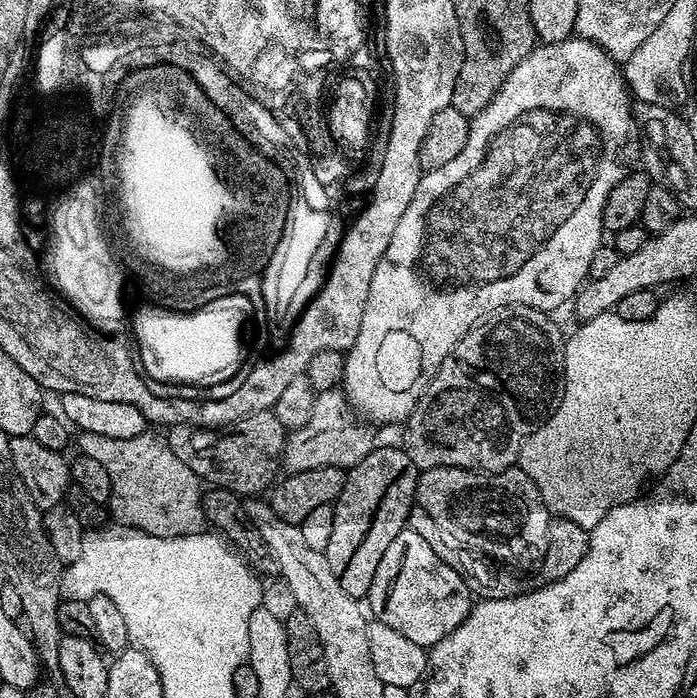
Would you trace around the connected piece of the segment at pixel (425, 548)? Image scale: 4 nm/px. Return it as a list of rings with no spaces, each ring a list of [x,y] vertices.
[[[406,526],[398,534],[398,538],[394,538],[394,542],[390,542],[386,554],[382,554],[382,562],[378,562],[378,571],[374,574],[374,582],[366,597],[367,607],[372,607],[371,615],[375,619],[398,630],[398,634],[410,638],[410,642],[418,642],[418,646],[422,646],[425,650],[442,642],[442,638],[446,638],[446,634],[450,634],[456,629],[468,616],[468,611],[471,610],[473,603],[474,596],[470,591],[469,581],[456,573],[450,566],[446,566],[446,562],[442,562],[438,558],[438,554],[434,554],[434,550],[430,550],[429,544],[418,534],[414,534],[414,530],[410,530]]]

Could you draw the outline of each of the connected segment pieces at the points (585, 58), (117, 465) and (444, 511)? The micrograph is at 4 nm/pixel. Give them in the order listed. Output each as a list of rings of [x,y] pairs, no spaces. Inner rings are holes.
[[[579,38],[540,44],[533,48],[525,60],[514,66],[510,78],[506,78],[498,94],[494,94],[494,98],[480,113],[471,117],[470,134],[466,138],[466,146],[462,146],[462,154],[457,154],[451,162],[446,162],[446,166],[427,169],[421,175],[418,190],[414,190],[414,198],[410,198],[410,206],[406,206],[406,214],[398,218],[398,226],[394,226],[390,246],[386,246],[386,254],[382,254],[370,278],[370,294],[362,310],[362,326],[358,330],[358,338],[354,338],[352,347],[344,358],[342,391],[347,403],[373,425],[407,421],[408,415],[419,402],[420,395],[426,390],[450,350],[454,350],[454,346],[458,346],[463,336],[484,317],[518,304],[552,314],[555,313],[555,308],[562,307],[567,300],[569,303],[589,279],[588,271],[594,258],[594,250],[602,246],[603,240],[600,239],[605,239],[602,210],[606,206],[606,198],[610,190],[633,171],[635,164],[632,163],[635,160],[637,163],[641,152],[640,125],[636,122],[634,100],[617,61],[607,56],[594,42]]]
[[[80,432],[78,438],[79,451],[96,459],[110,474],[112,496],[107,507],[115,523],[155,536],[189,536],[205,527],[202,482],[161,437],[102,438],[102,434]]]
[[[454,466],[423,469],[416,478],[415,503],[422,510],[426,510],[426,514],[430,514],[430,518],[434,518],[434,522],[438,522],[438,526],[446,530],[446,534],[456,539],[456,543],[497,565],[509,564],[512,568],[528,568],[532,564],[533,567],[539,565],[546,554],[550,513],[542,502],[538,486],[534,486],[531,478],[521,472],[519,467],[513,466],[495,474],[481,474]]]

